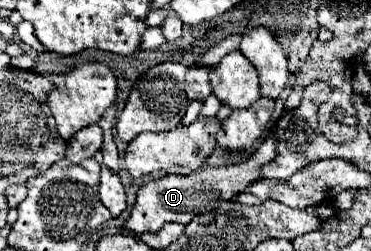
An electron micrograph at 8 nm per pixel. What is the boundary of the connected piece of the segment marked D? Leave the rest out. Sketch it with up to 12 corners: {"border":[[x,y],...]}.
{"border":[[267,137],[245,161],[165,175],[139,187],[125,229],[187,225],[275,157]]}

